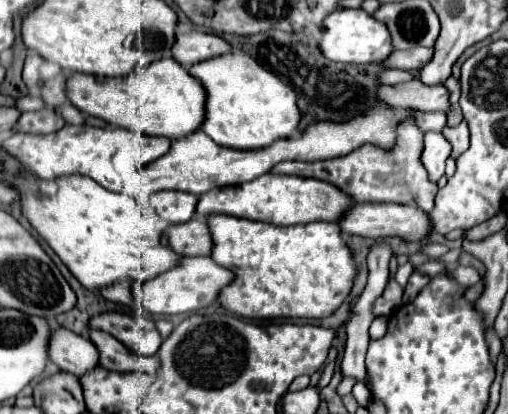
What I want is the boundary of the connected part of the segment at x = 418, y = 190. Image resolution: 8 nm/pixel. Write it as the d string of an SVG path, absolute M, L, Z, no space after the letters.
M412 121L402 123L396 139L396 149L384 151L372 145L364 145L344 157L304 163L304 161L282 161L278 163L272 173L286 173L286 175L300 175L300 177L314 177L326 183L336 185L342 193L352 197L354 203L410 203L420 207L422 211L430 213L434 207L434 197L438 187L428 183L428 173L420 161L422 155L422 137L416 131Z

